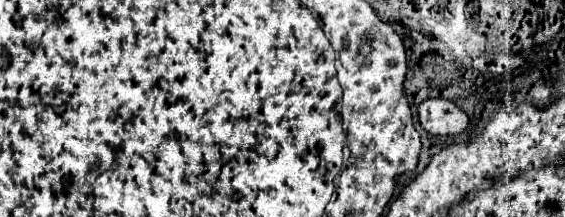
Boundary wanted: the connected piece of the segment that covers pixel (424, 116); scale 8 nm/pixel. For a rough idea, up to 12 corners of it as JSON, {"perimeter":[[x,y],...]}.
{"perimeter":[[448,99],[418,107],[424,131],[460,135],[468,115]]}

